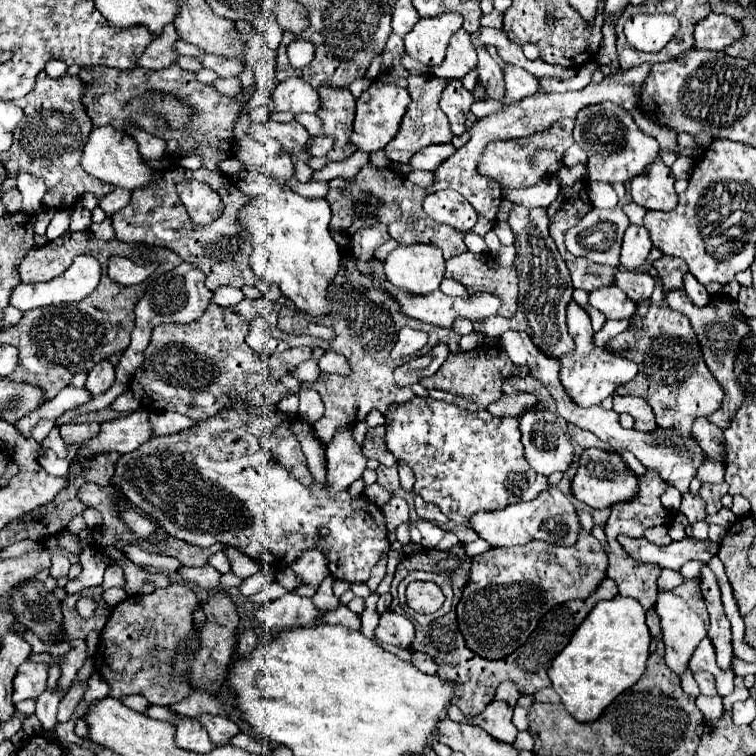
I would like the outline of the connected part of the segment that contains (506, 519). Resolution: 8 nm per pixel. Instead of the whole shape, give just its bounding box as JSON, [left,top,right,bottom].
[469,487,581,547]

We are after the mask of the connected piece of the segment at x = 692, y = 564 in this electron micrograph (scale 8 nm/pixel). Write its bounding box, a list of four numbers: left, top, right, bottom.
[681,561,705,579]

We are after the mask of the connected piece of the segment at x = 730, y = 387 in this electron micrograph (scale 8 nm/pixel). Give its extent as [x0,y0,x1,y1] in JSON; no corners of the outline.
[667,289,751,429]

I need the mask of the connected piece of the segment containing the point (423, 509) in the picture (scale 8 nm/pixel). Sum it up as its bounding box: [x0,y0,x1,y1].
[415,497,449,523]

